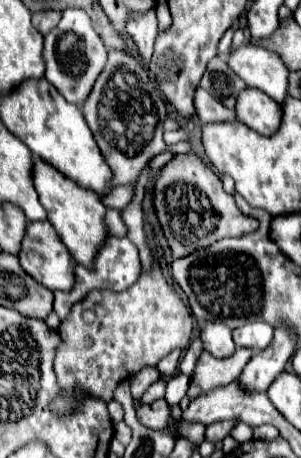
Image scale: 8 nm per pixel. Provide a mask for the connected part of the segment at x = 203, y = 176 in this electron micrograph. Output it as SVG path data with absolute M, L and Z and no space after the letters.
M175 154L175 158L157 172L153 180L153 206L173 258L187 256L221 238L243 236L259 228L255 218L245 216L237 208L233 196L223 190L215 170L209 168L197 154Z

